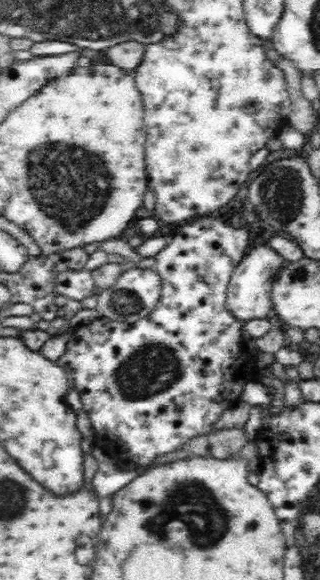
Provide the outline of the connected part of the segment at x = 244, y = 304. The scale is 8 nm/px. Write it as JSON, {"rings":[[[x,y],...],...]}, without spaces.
{"rings":[[[269,245],[263,248],[255,248],[246,254],[246,257],[233,269],[227,284],[227,296],[225,308],[231,313],[231,317],[239,324],[247,324],[249,321],[268,318],[272,313],[271,288],[272,280],[276,278],[276,272],[285,264],[285,259],[273,250]]]}

